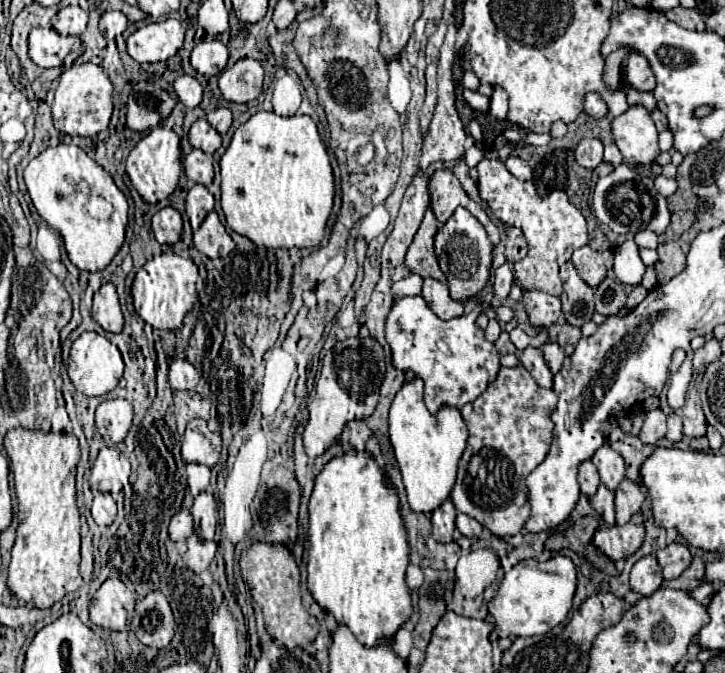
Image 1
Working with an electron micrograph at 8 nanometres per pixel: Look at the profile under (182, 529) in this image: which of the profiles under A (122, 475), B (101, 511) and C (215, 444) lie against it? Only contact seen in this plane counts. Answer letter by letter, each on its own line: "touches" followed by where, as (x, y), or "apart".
A: apart
B: apart
C: apart

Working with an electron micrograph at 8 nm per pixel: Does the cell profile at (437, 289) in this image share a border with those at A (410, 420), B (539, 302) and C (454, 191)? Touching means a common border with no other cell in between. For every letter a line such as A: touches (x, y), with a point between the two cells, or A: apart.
A: apart
B: apart
C: apart

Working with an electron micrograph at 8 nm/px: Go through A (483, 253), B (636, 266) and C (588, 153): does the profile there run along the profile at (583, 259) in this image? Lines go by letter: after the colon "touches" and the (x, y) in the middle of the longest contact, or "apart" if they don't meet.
A: apart
B: touches (612, 260)
C: apart

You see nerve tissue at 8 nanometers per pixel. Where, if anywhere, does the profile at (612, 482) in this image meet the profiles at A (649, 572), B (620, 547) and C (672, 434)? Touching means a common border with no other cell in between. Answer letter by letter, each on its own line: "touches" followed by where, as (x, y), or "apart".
A: apart
B: apart
C: apart

